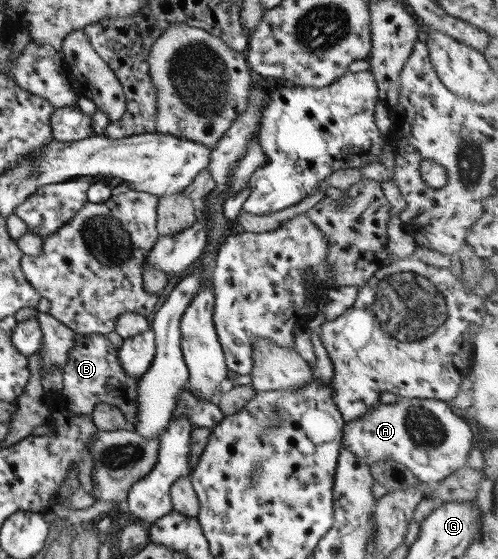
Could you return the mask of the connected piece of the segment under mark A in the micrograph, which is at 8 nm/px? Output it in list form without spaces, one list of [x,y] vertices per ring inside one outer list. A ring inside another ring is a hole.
[[[400,398],[391,404],[383,404],[380,400],[374,404],[372,409],[369,409],[366,413],[361,416],[354,418],[353,420],[347,421],[342,426],[342,446],[346,448],[353,456],[356,456],[358,460],[366,464],[368,467],[379,460],[389,460],[393,459],[393,462],[398,462],[407,468],[409,472],[422,484],[433,486],[439,481],[443,480],[446,476],[459,470],[463,465],[466,464],[466,456],[469,449],[473,446],[473,443],[479,443],[473,433],[471,433],[471,428],[465,423],[465,421],[458,415],[458,413],[449,405],[446,401],[424,399],[424,398]]]

